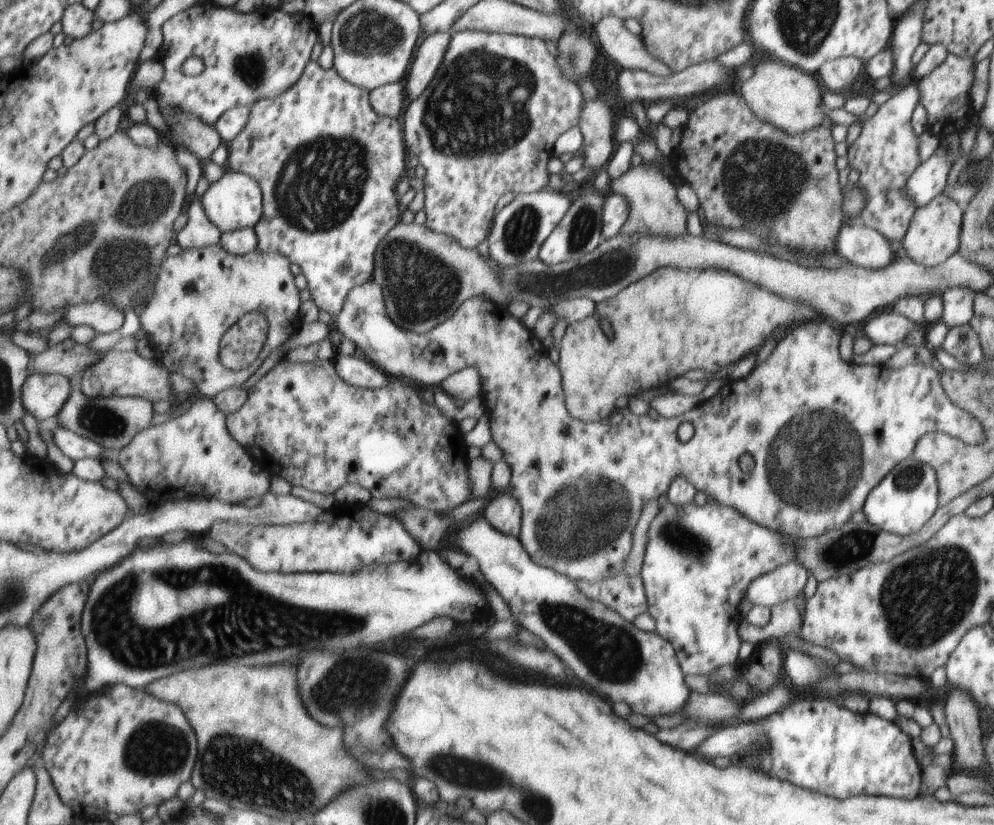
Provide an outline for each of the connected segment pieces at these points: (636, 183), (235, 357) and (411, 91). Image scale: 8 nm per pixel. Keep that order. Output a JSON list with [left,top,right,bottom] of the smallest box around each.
[[611,162,688,238],[222,311,271,371],[404,32,451,101]]

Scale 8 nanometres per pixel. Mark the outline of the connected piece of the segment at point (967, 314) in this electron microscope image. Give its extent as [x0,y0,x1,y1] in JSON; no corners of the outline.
[943,286,975,328]

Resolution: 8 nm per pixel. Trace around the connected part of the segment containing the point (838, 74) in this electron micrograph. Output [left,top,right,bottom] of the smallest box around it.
[816,57,862,93]

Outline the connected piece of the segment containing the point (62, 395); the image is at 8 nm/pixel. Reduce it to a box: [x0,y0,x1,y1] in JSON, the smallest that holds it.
[23,374,72,424]

